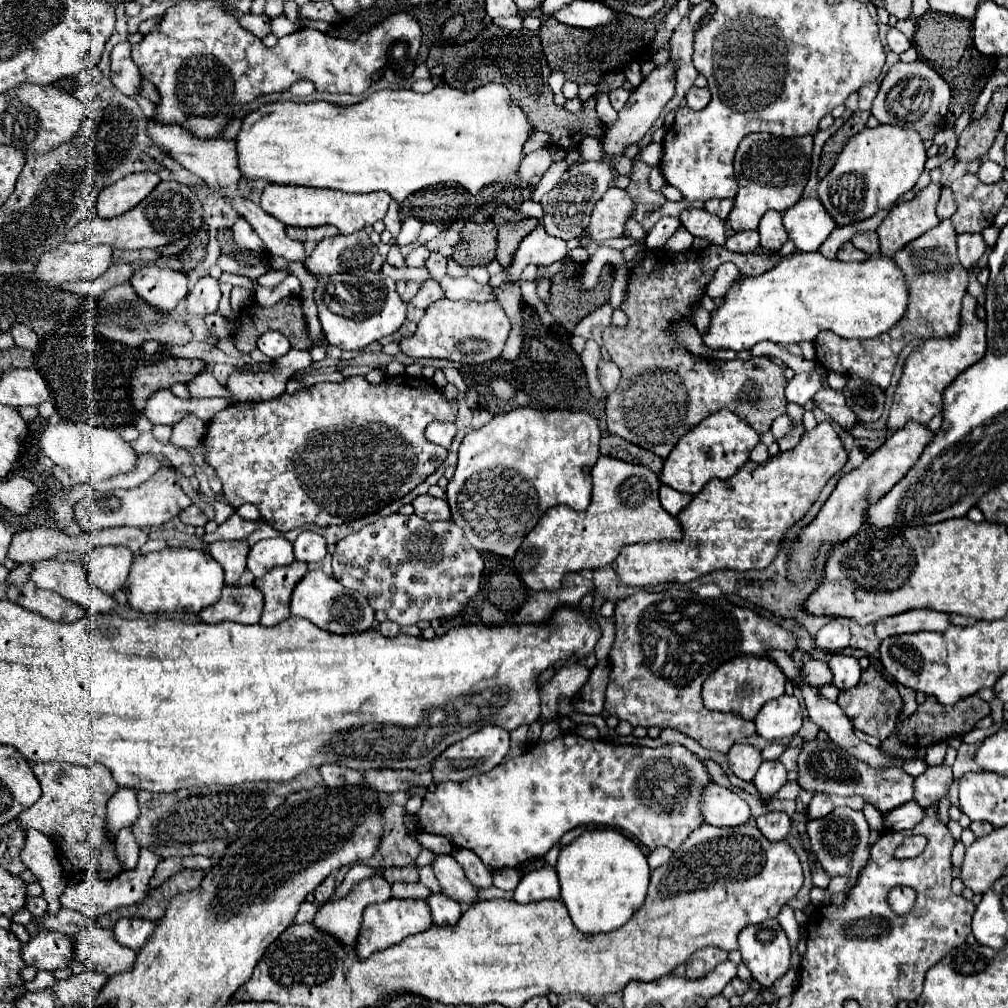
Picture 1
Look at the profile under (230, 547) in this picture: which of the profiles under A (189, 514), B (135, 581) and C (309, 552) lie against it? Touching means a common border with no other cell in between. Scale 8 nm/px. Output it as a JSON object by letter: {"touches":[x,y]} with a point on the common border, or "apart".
{"A":"apart","B":{"touches":[219,564]},"C":"apart"}

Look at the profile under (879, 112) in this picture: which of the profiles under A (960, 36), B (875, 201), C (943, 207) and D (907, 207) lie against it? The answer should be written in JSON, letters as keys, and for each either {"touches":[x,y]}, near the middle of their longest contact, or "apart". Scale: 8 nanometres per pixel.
{"A":{"touches":[938,73]},"B":{"touches":[905,128]},"C":"apart","D":"apart"}

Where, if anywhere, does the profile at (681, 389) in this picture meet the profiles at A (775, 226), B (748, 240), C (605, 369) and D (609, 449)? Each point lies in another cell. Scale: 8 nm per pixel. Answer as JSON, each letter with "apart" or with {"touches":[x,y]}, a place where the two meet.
{"A":{"touches":[766,249]},"B":{"touches":[738,252]},"C":{"touches":[620,376]},"D":{"touches":[637,444]}}

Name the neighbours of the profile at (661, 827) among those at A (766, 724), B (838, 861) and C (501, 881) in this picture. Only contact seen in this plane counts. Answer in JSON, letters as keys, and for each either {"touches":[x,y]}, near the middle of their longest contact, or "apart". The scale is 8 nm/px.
{"A":"apart","B":"apart","C":{"touches":[506,867]}}

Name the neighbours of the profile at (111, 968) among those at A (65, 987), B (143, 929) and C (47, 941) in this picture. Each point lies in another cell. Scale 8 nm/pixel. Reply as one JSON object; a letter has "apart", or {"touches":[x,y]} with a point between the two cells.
{"A":{"touches":[98,972]},"B":{"touches":[121,944]},"C":{"touches":[73,947]}}

